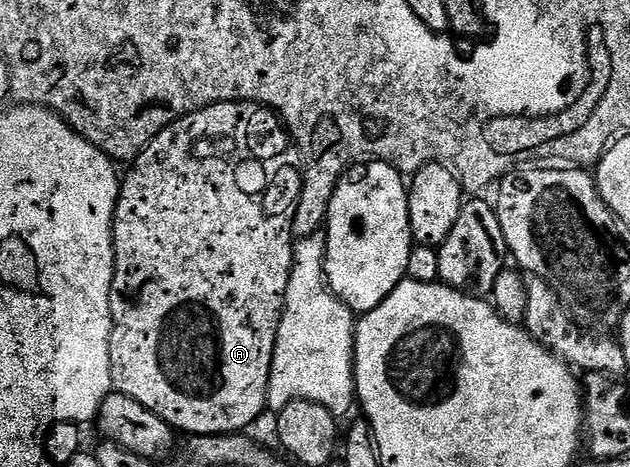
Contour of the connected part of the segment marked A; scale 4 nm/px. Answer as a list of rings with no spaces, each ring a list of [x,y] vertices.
[[[224,101],[218,105],[209,105],[206,109],[200,109],[194,113],[188,113],[185,117],[178,117],[174,125],[169,125],[158,137],[139,154],[128,166],[129,174],[124,174],[121,182],[121,194],[117,200],[117,210],[113,216],[113,282],[111,283],[111,315],[113,316],[113,330],[111,331],[111,379],[113,388],[118,393],[135,399],[135,403],[143,403],[147,411],[154,413],[159,419],[163,419],[170,429],[178,434],[192,435],[194,437],[219,437],[222,435],[237,435],[245,429],[261,412],[267,409],[267,391],[269,390],[269,376],[271,375],[271,363],[273,352],[277,342],[277,332],[281,322],[281,312],[285,309],[285,296],[287,295],[287,283],[293,266],[293,216],[297,210],[297,200],[301,194],[303,169],[300,153],[296,144],[289,136],[288,128],[283,124],[280,116],[267,105],[258,105],[252,101]]]

